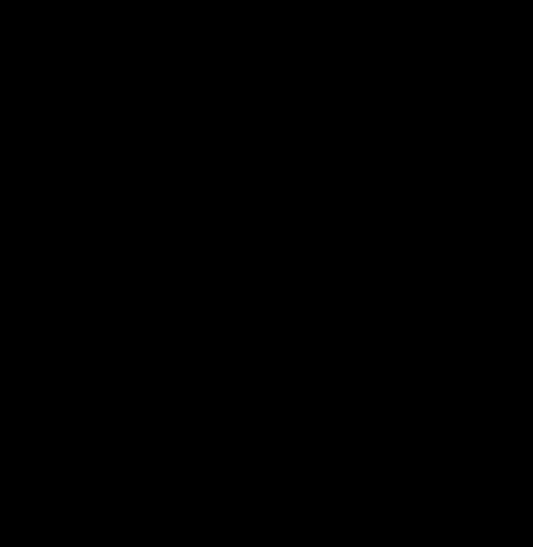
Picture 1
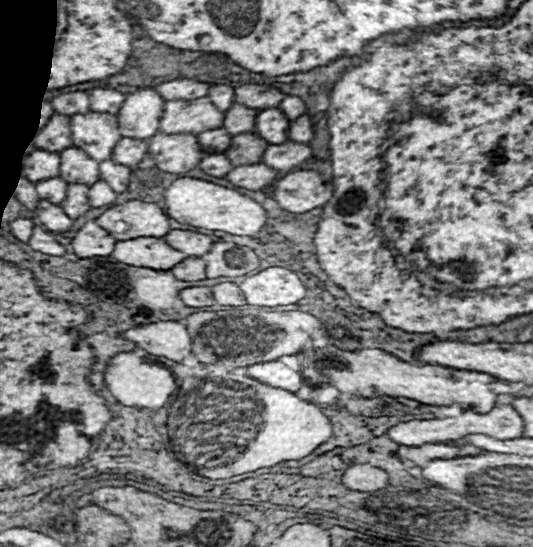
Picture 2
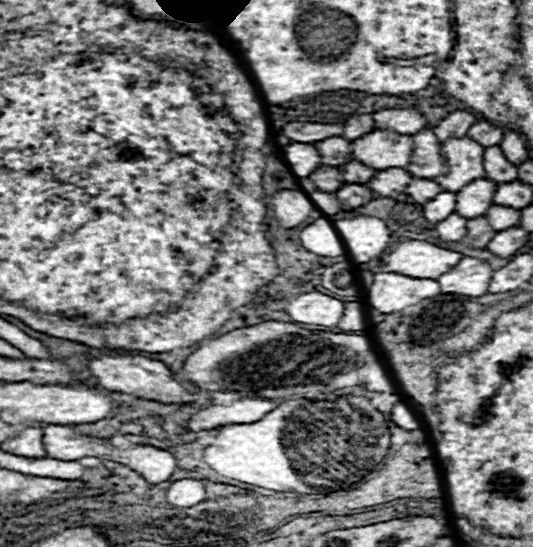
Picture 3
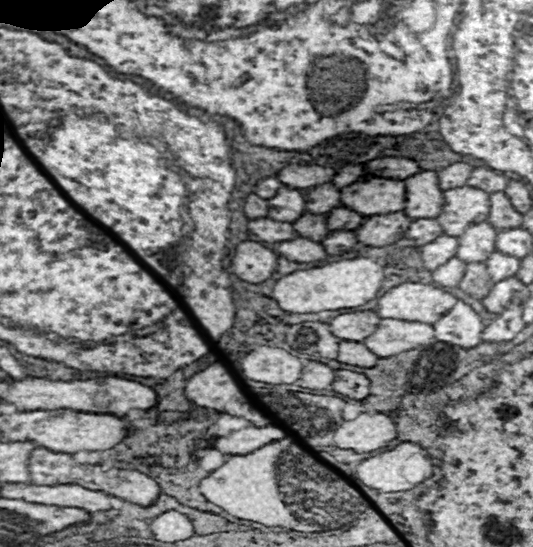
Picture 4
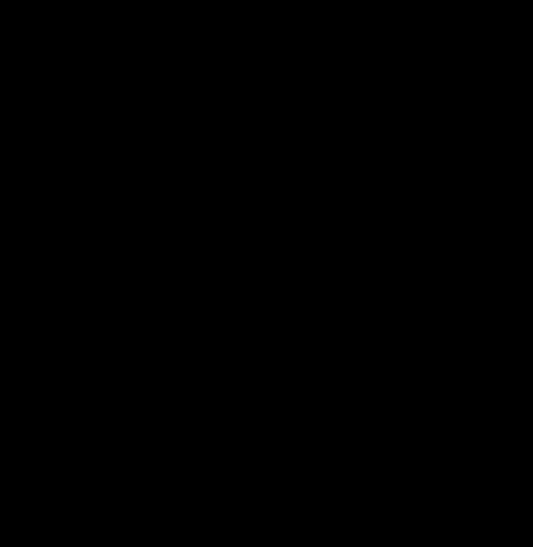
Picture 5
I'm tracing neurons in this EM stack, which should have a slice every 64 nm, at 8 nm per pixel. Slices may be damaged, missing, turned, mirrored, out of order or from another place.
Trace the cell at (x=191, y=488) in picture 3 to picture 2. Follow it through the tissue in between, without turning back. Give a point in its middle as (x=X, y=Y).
(x=364, y=478)

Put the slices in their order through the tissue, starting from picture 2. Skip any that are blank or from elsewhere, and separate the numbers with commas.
2, 4, 3

